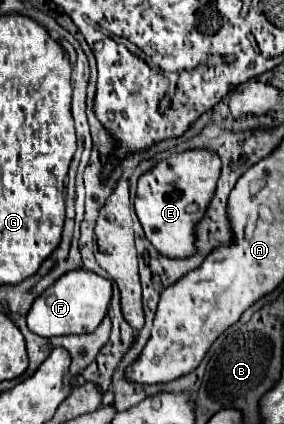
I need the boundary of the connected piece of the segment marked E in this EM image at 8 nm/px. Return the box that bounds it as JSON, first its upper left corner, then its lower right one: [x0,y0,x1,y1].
[134,148,220,258]

